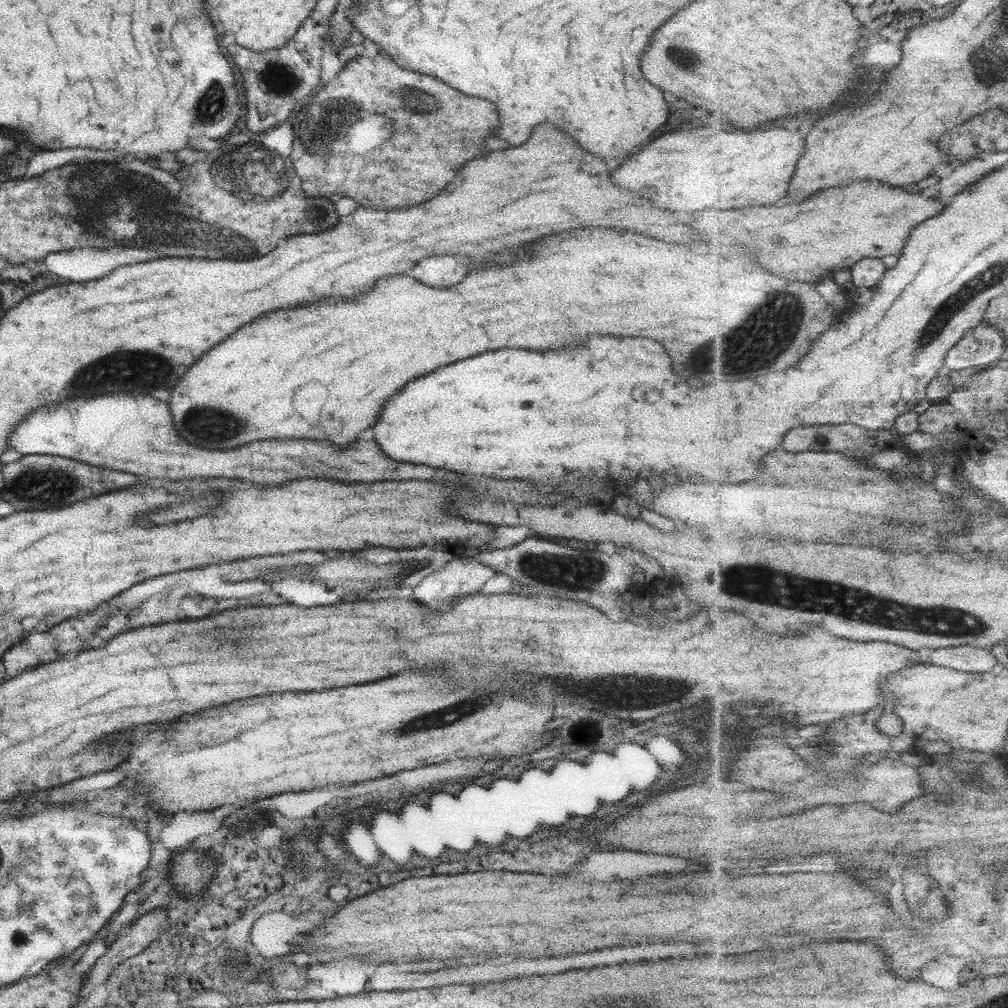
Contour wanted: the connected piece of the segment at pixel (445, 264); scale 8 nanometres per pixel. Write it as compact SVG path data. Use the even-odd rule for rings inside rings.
M435 256L419 260L413 270L405 272L405 276L411 276L431 288L449 288L463 280L470 270L463 256Z

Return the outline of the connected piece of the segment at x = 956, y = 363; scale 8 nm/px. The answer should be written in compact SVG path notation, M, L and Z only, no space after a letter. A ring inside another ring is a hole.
M979 323L970 336L963 337L949 352L944 364L950 370L985 367L997 364L1006 350L1006 340L992 324Z

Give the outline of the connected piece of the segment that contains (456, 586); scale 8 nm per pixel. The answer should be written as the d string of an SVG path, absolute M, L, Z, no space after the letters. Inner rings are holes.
M454 557L447 561L443 568L432 571L429 570L422 574L421 579L415 588L411 588L409 599L415 603L422 604L425 608L438 612L438 610L449 610L452 602L460 596L473 595L497 572L491 570L488 566L477 564L469 557Z

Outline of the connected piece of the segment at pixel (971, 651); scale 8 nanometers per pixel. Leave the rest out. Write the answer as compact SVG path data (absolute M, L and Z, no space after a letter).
M971 645L945 647L939 650L929 650L929 656L923 658L931 664L951 666L963 672L991 672L997 666L997 658L990 649Z

